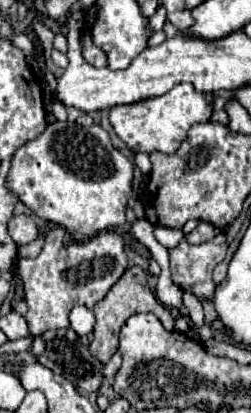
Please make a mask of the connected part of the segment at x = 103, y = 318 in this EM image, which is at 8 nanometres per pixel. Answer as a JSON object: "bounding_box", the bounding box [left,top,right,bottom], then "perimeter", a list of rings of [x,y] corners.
{"bounding_box":[90,265,174,363],"perimeter":[[[132,265],[124,271],[124,275],[114,283],[114,287],[108,291],[108,295],[104,299],[100,299],[94,305],[94,315],[96,315],[96,325],[94,325],[94,339],[90,343],[90,353],[100,361],[100,363],[108,363],[108,359],[118,351],[118,333],[120,327],[124,325],[124,321],[136,313],[154,313],[162,325],[166,329],[174,329],[174,317],[170,315],[170,311],[154,297],[154,293],[148,289],[148,281],[146,281],[146,271],[138,265]]]}

